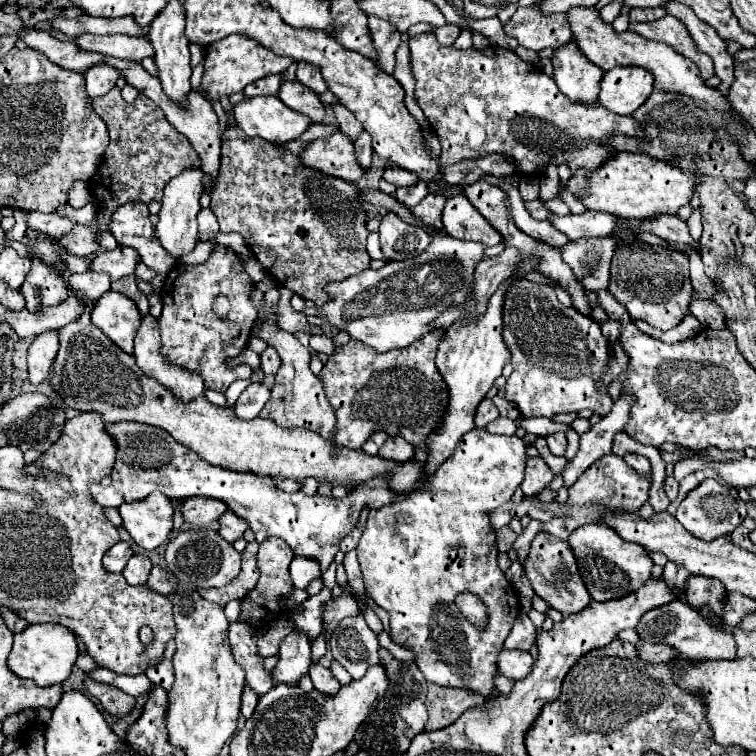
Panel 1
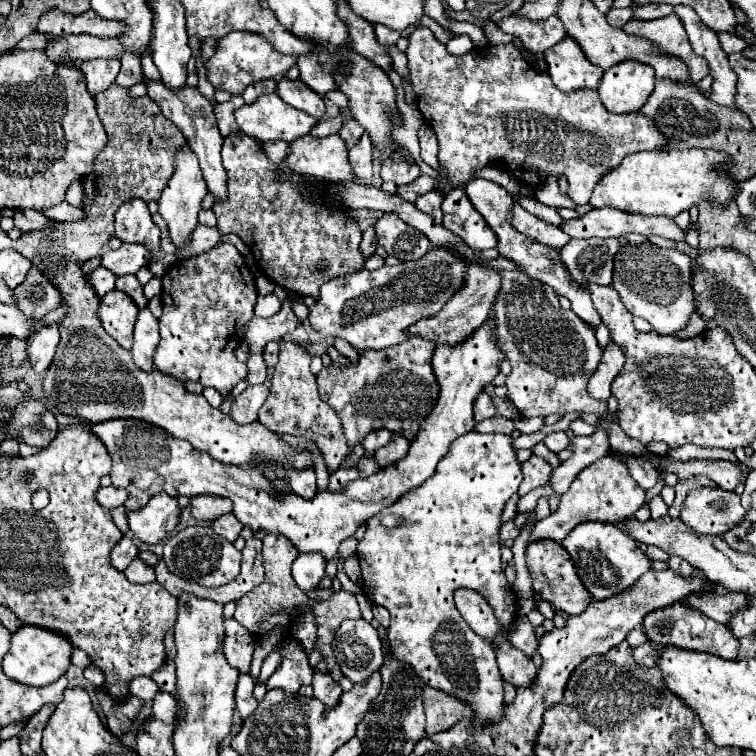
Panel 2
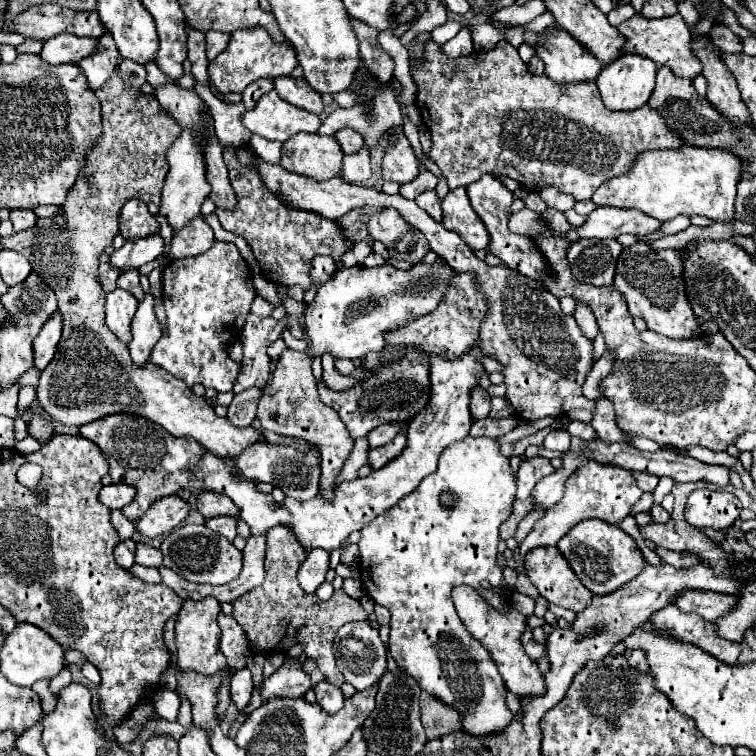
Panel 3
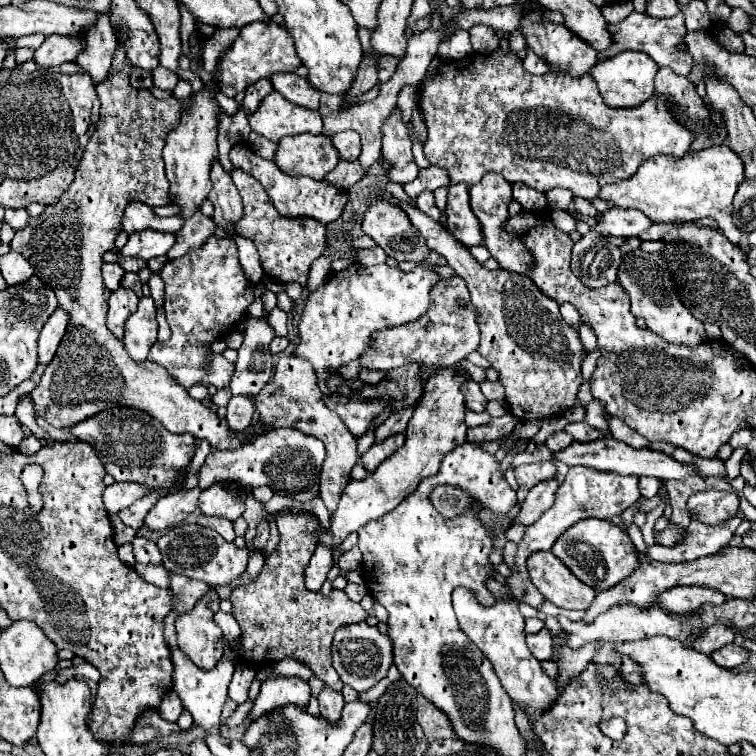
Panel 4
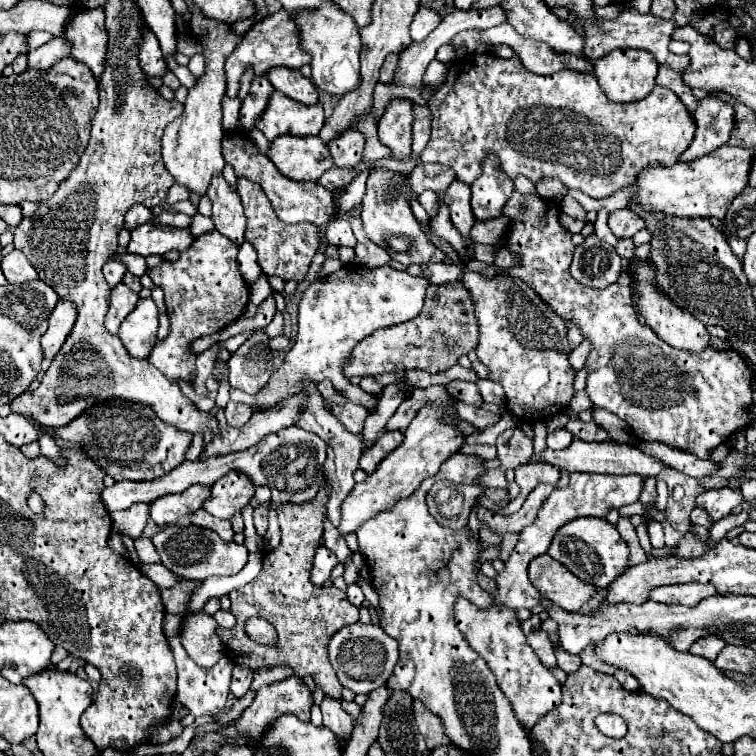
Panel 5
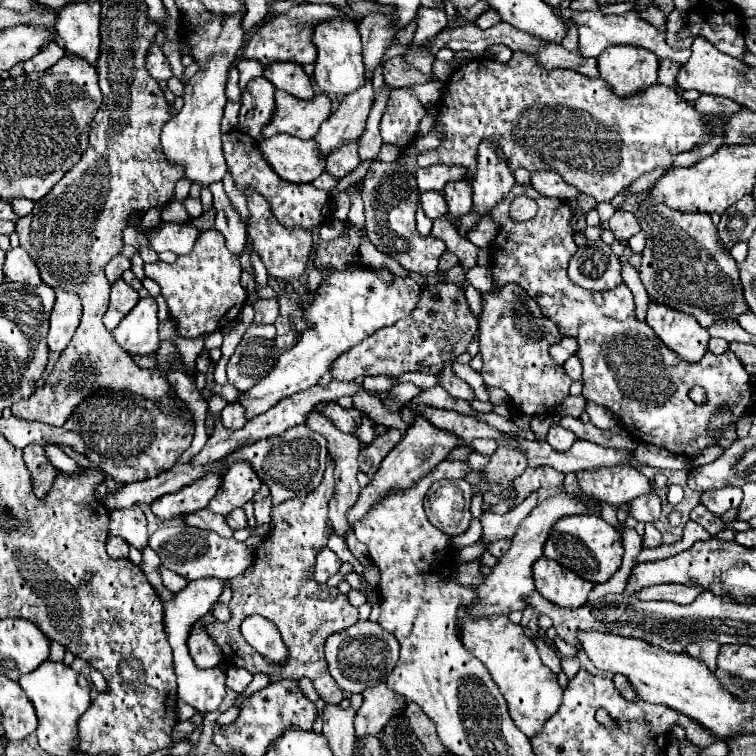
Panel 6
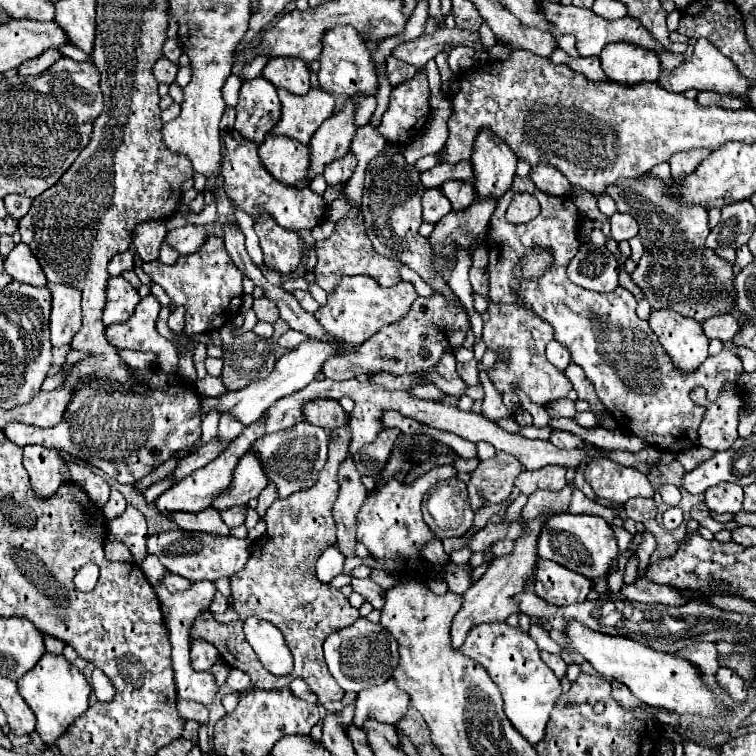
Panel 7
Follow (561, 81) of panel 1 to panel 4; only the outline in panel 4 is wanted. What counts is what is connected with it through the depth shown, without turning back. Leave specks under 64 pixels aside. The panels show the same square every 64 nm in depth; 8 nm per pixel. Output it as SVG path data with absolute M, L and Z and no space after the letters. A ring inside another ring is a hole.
M540 10L528 12L524 16L520 28L522 28L522 34L526 36L528 48L534 50L538 56L542 56L548 62L550 72L554 72L554 74L570 74L572 78L578 78L584 74L592 74L592 68L598 64L596 50L592 46L582 42L576 34L572 34L562 24L544 24L540 18Z

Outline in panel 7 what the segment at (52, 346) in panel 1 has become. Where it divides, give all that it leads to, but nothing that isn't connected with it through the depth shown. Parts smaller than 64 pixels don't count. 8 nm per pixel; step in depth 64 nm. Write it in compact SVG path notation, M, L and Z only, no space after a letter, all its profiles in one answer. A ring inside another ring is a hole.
M48 284L48 288L52 292L50 340L52 346L66 346L82 324L80 290L64 284Z

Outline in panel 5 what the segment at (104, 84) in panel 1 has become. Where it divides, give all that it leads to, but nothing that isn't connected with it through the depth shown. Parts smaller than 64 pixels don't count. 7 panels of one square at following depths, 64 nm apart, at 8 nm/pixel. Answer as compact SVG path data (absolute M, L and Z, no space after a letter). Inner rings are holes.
M84 10L72 18L64 38L72 44L72 58L80 60L90 72L100 78L108 52L108 30L104 24L104 10Z

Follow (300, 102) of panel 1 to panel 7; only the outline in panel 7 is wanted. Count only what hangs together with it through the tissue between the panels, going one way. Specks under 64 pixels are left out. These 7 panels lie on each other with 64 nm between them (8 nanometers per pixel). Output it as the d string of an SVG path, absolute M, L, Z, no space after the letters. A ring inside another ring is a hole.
M300 58L268 60L262 76L266 80L270 80L276 88L284 88L284 90L298 94L298 96L304 96L310 90L308 66Z

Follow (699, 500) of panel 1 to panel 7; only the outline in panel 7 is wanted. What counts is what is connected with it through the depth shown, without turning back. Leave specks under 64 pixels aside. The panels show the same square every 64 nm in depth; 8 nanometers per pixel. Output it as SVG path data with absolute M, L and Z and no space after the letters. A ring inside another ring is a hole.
M724 482L704 492L704 502L714 514L740 512L742 510L742 486Z

